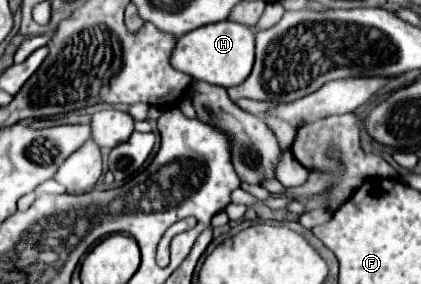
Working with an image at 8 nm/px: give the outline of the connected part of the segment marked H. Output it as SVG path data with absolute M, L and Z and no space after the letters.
M221 21L221 23L209 23L205 27L199 27L179 37L171 55L171 65L177 71L189 73L197 81L205 81L229 89L233 85L243 83L249 77L253 59L255 59L253 29L235 21Z

